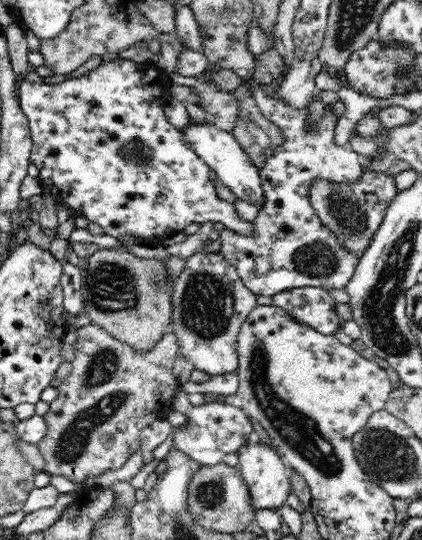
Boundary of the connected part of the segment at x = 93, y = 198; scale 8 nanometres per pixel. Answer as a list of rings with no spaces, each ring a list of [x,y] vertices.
[[[115,59],[115,62],[103,62],[97,70],[91,70],[89,74],[84,74],[77,78],[67,79],[61,83],[49,85],[47,83],[30,82],[27,79],[19,80],[18,99],[21,111],[25,112],[27,121],[29,121],[29,131],[31,131],[31,141],[33,141],[33,150],[31,150],[31,164],[39,170],[40,183],[48,194],[56,201],[69,206],[73,214],[78,215],[82,222],[95,222],[104,230],[104,234],[123,238],[123,236],[135,236],[140,238],[143,243],[161,242],[167,236],[182,230],[193,223],[212,223],[221,222],[225,228],[232,229],[235,232],[241,232],[251,236],[253,234],[253,223],[243,220],[239,217],[235,205],[229,201],[218,197],[211,180],[211,170],[208,164],[205,164],[193,149],[185,142],[183,132],[172,126],[166,118],[163,106],[172,100],[170,88],[173,86],[169,76],[151,72],[153,68],[143,68],[137,62],[131,62],[129,59]]]

